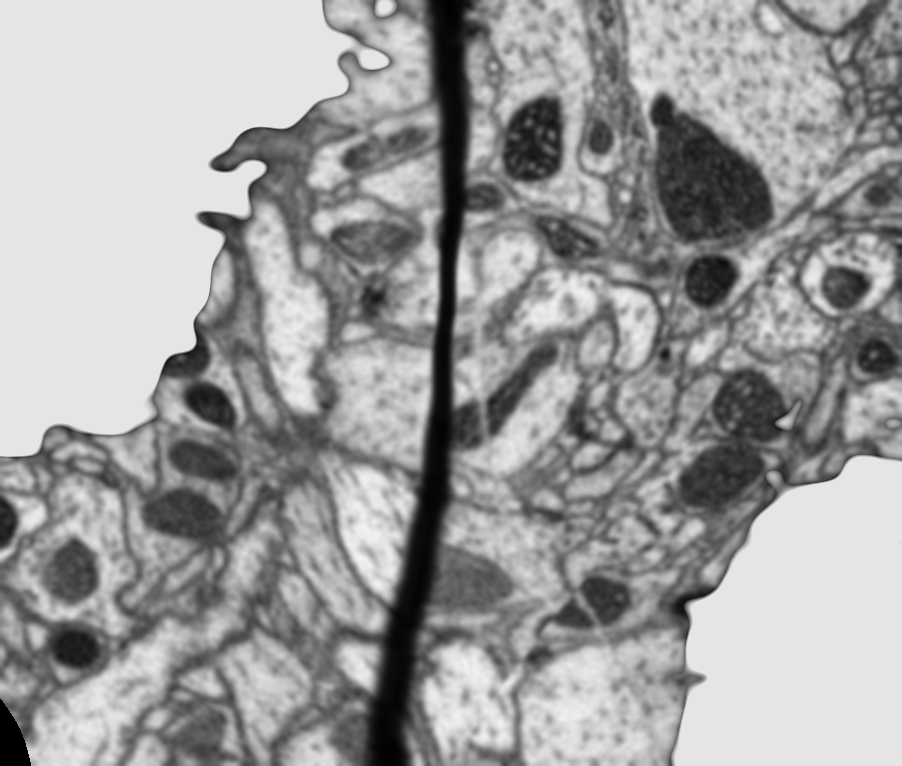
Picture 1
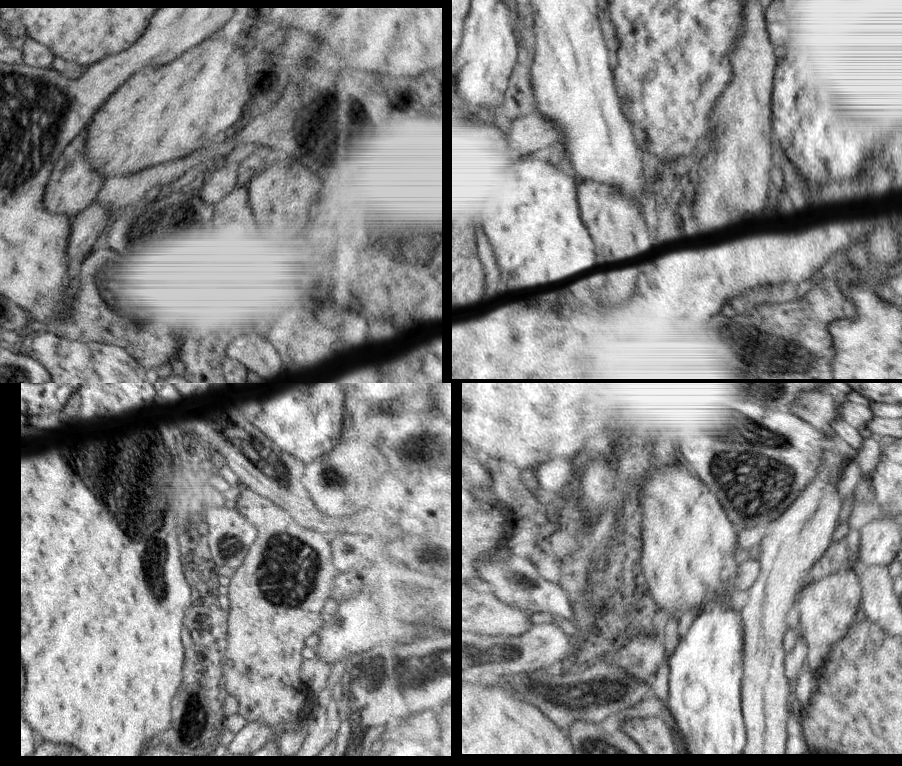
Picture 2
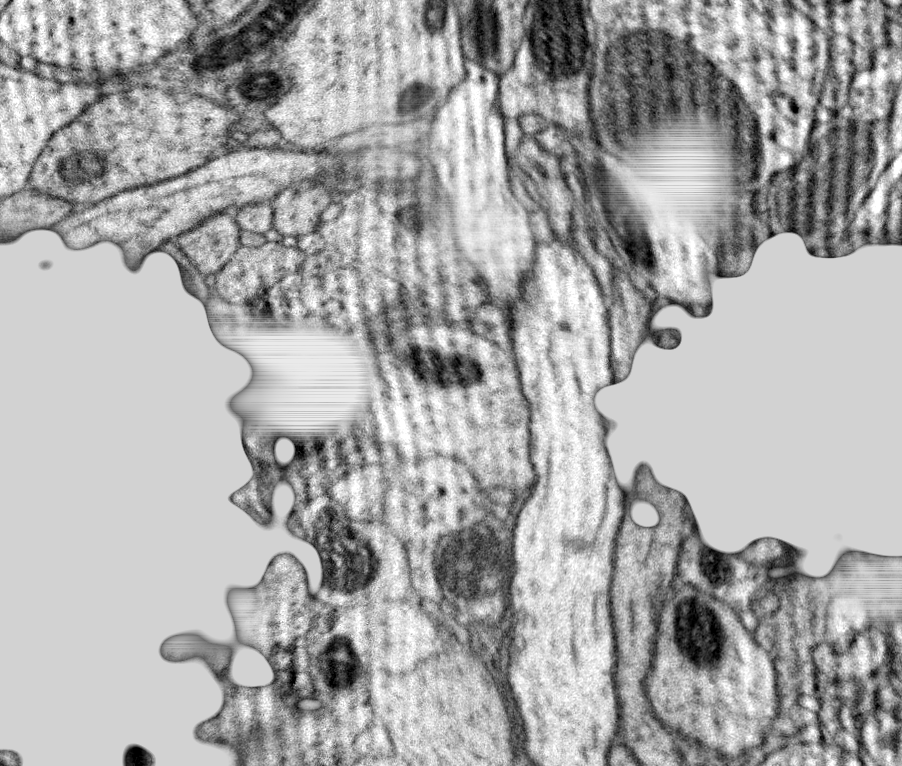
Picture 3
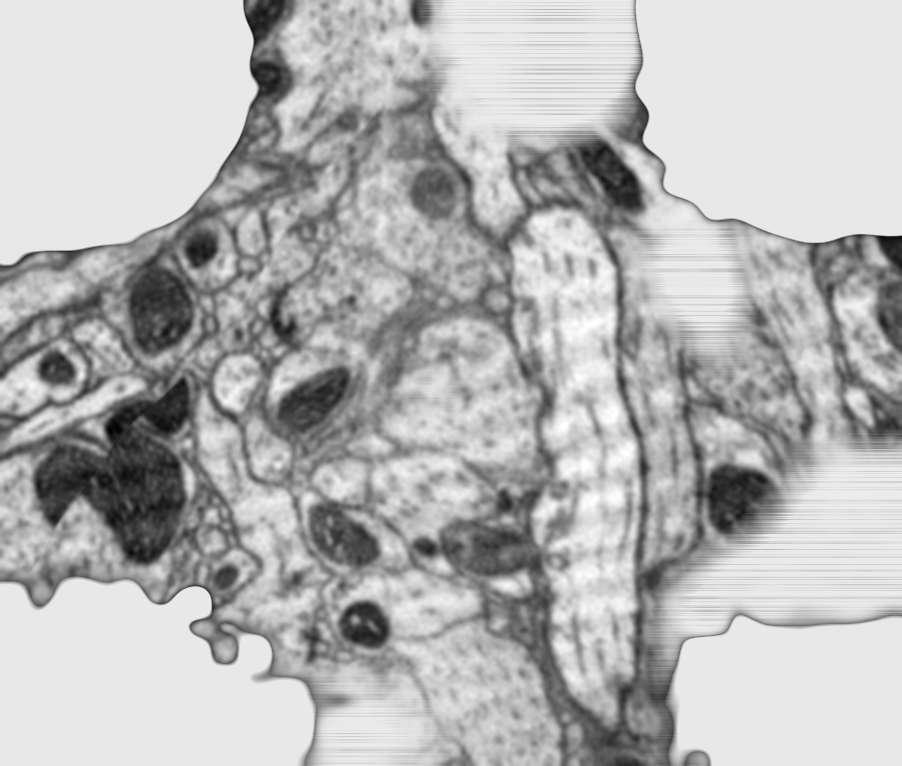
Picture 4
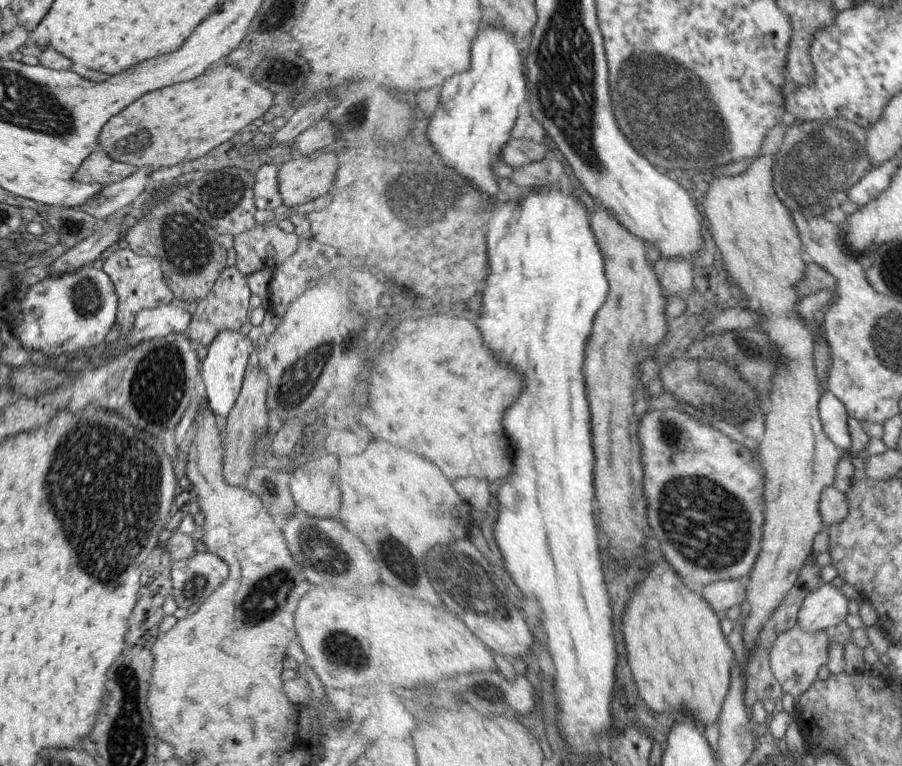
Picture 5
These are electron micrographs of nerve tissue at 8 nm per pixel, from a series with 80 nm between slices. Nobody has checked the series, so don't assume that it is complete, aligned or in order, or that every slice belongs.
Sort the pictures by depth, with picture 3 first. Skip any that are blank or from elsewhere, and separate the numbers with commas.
3, 4, 5, 1, 2

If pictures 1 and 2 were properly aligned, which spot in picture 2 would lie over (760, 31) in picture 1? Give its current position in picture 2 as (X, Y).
(27, 585)

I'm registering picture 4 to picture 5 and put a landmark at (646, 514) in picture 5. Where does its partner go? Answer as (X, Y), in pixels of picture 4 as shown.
(693, 503)

